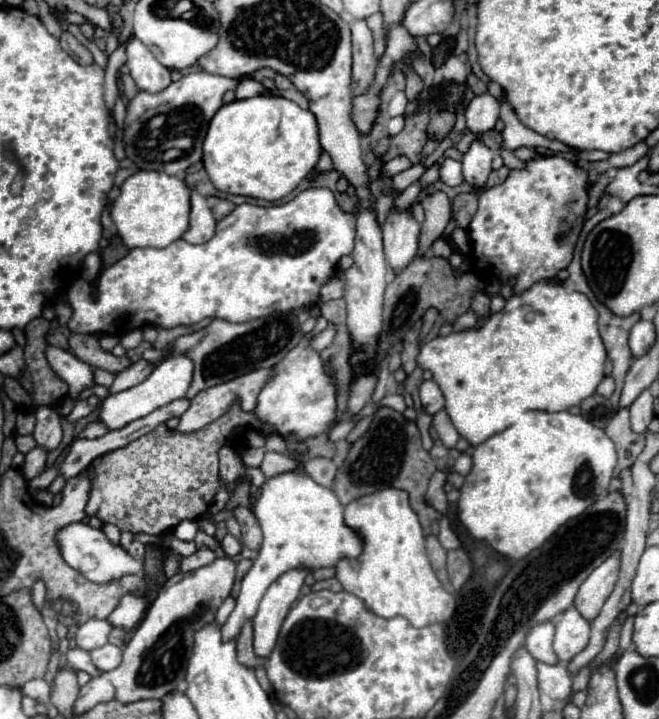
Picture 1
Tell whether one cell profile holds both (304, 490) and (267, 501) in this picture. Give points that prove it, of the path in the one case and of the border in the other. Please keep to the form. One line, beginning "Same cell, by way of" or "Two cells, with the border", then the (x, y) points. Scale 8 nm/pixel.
Same cell, by way of (289, 497)

